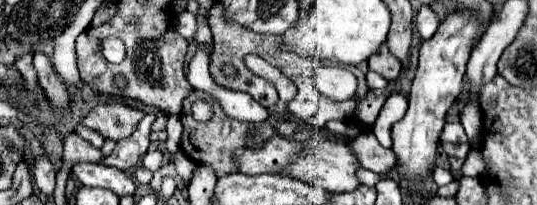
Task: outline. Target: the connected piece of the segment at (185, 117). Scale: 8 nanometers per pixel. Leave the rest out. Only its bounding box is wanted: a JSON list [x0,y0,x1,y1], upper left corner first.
[181,91,273,177]

